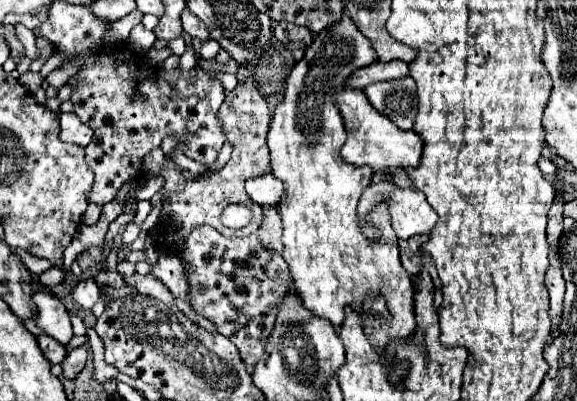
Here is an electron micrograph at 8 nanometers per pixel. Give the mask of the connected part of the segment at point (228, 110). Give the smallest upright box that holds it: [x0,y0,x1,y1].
[150,81,270,259]

